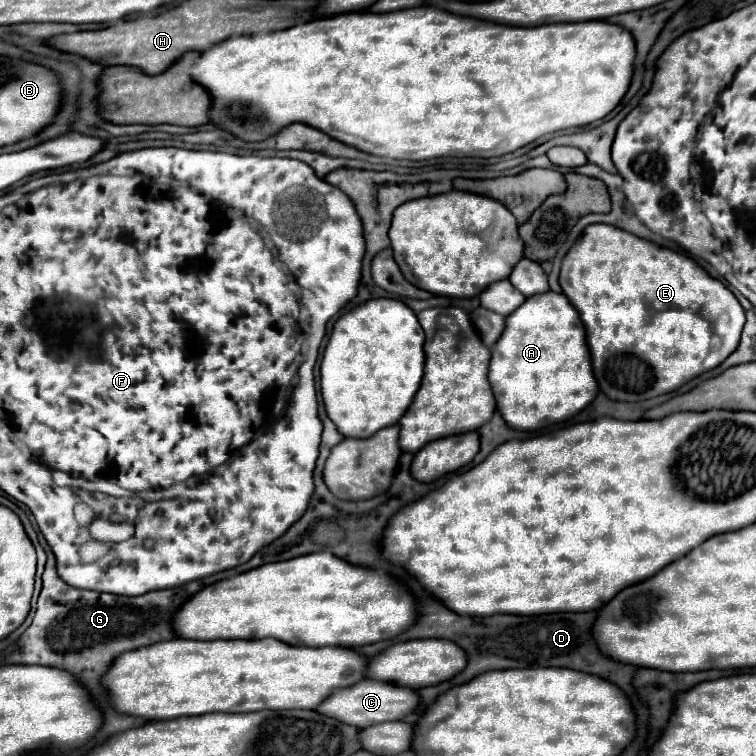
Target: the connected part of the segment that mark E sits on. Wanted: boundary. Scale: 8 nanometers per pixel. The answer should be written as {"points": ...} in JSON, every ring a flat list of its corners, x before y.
{"points":[[606,223,588,225,566,253,560,287,586,327,600,391,616,401,652,399,718,367,736,349,744,327,744,309,734,293,718,279,712,279,698,263]]}

